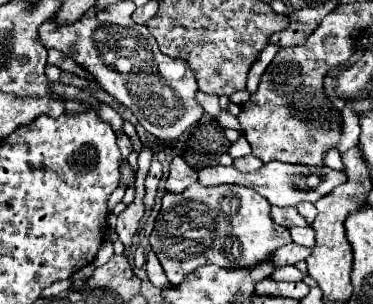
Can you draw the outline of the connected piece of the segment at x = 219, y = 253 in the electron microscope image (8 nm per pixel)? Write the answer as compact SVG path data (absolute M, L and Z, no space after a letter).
M194 182L180 194L166 192L162 210L150 234L150 246L156 252L168 280L180 284L188 274L206 264L222 268L252 268L266 262L274 250L292 242L288 228L274 224L270 202L252 188L238 184L202 186Z

